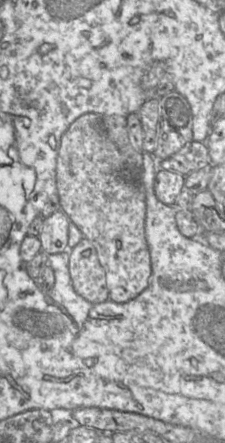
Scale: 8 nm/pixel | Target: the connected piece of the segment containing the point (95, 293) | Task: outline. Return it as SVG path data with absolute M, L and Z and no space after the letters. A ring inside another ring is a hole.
M83 238L67 252L75 292L92 304L109 300L106 272L96 247L87 238Z

